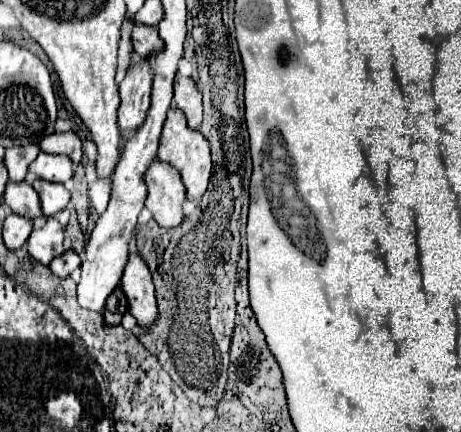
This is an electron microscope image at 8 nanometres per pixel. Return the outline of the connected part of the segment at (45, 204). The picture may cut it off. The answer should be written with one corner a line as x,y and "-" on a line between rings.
36,177
32,181
32,187
40,195
40,203
42,203
44,217
50,217
56,211
66,209
68,201
70,201
70,191
62,183
52,183
52,181
44,181
44,179

